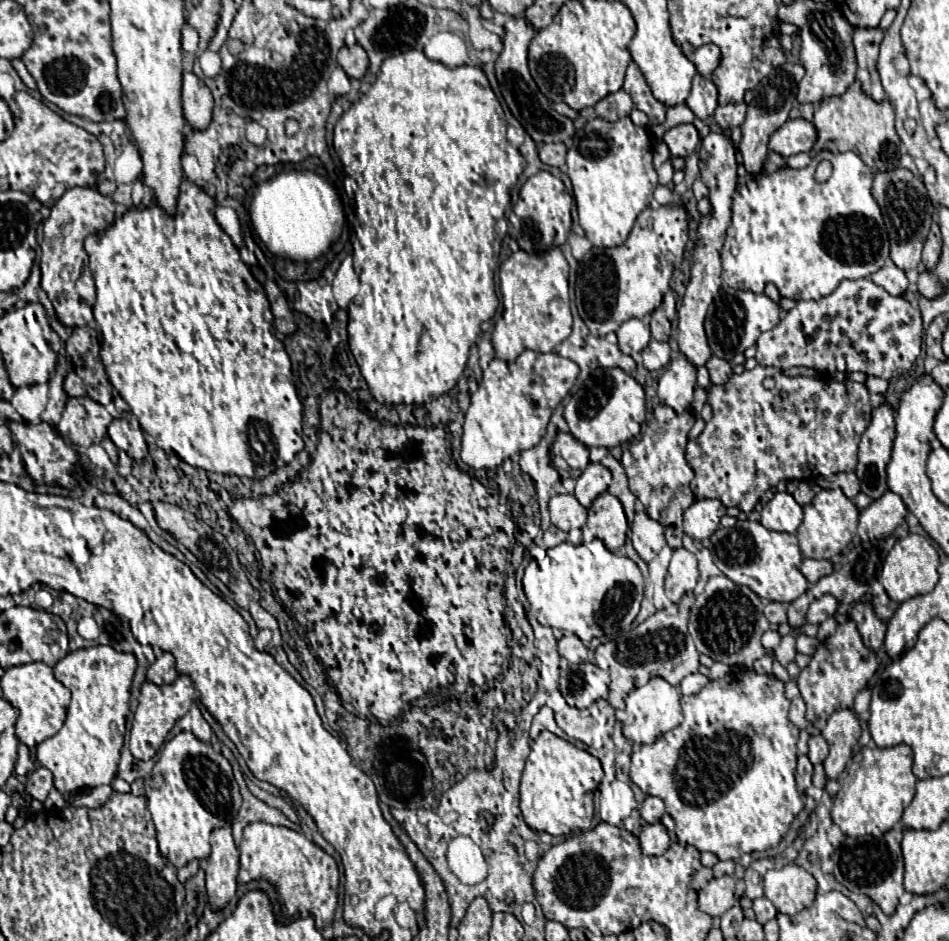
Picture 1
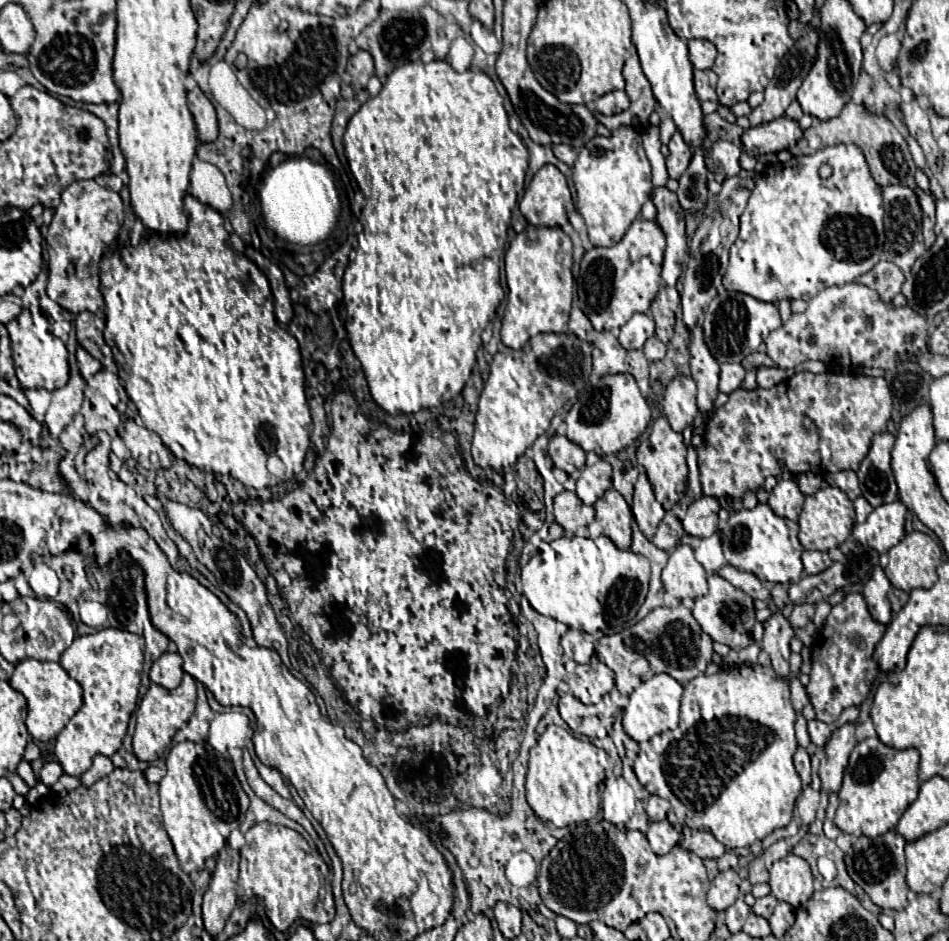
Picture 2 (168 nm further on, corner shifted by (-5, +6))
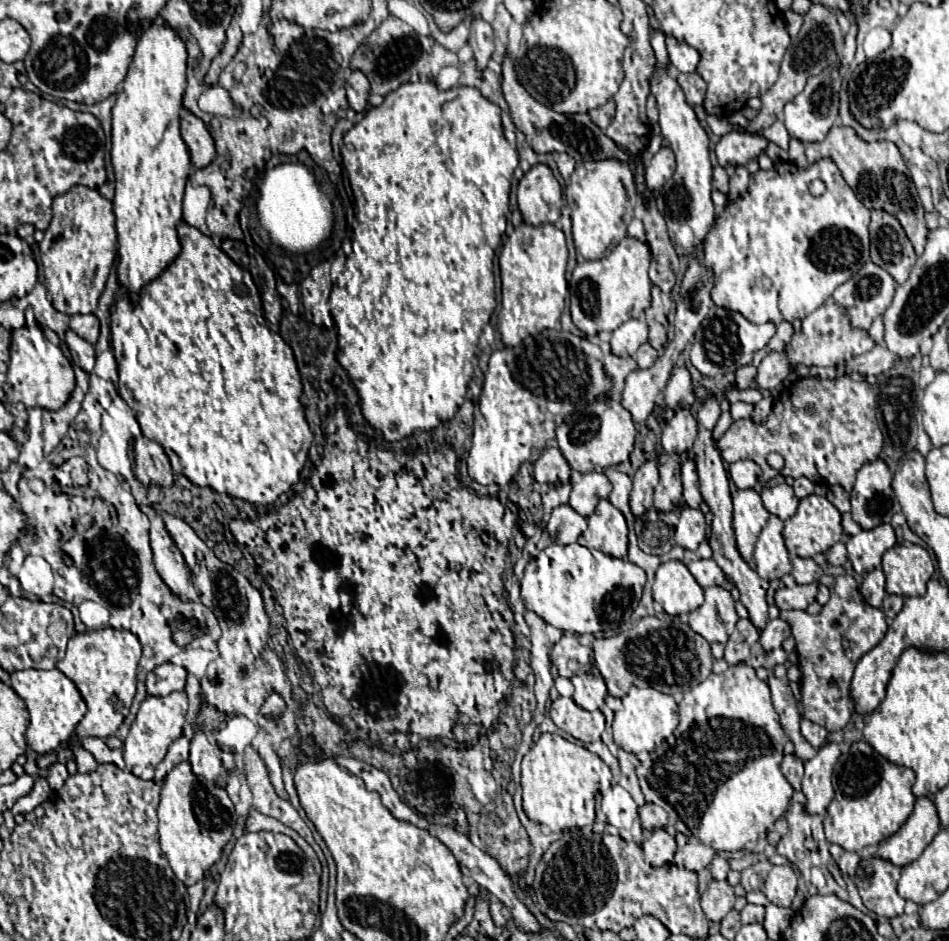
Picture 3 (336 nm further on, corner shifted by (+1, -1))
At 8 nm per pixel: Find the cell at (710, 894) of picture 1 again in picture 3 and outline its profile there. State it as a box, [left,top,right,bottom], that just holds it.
[701,881,735,921]

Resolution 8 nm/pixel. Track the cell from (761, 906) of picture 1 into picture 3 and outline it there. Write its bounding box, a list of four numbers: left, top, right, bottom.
[741,905,765,923]

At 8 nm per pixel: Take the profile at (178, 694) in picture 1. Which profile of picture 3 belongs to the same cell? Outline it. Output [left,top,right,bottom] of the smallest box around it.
[123,691,187,779]

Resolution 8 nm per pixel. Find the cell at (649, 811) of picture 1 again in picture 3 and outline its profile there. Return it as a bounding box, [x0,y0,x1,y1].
[639,803,667,831]

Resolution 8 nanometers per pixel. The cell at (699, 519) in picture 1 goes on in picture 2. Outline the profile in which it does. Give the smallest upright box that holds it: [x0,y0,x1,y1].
[683,496,719,538]

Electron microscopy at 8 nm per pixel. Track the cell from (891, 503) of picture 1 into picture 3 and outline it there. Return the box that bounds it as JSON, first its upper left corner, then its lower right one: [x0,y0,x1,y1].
[845,523,895,575]

